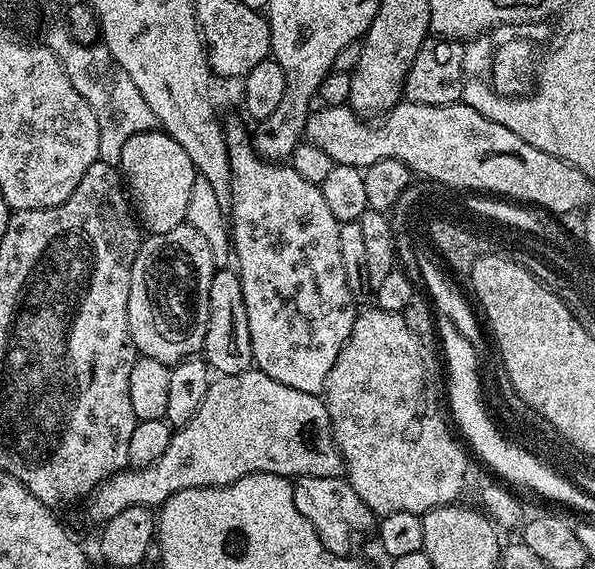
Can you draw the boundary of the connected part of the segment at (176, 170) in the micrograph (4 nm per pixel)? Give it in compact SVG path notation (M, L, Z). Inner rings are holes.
M159 128L131 135L121 146L118 170L139 225L149 235L165 234L185 221L191 190L198 175L178 140Z

